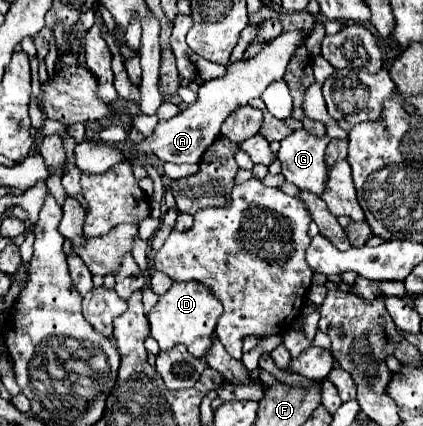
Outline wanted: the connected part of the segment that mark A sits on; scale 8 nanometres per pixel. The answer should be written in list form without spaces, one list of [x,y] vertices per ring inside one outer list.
[[[284,32],[278,38],[270,40],[264,50],[260,54],[256,54],[250,60],[240,60],[232,66],[228,66],[226,76],[204,82],[198,90],[198,102],[188,104],[188,108],[184,108],[178,116],[174,116],[168,122],[160,122],[156,132],[152,136],[148,136],[142,144],[138,144],[132,152],[132,156],[140,156],[140,154],[156,154],[162,162],[188,162],[188,164],[196,164],[202,160],[208,144],[212,144],[212,140],[218,136],[220,132],[220,124],[226,120],[226,116],[230,116],[238,106],[248,104],[254,98],[260,98],[260,94],[276,80],[280,80],[286,72],[286,66],[290,62],[292,52],[298,48],[298,44],[302,42],[304,34],[302,32]]]

